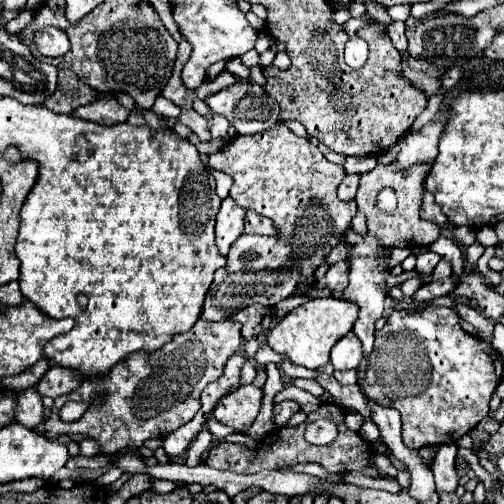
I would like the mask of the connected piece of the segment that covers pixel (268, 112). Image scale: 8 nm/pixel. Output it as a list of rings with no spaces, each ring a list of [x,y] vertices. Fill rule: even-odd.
[[[240,80],[240,82],[232,84],[232,86],[228,86],[228,88],[222,88],[220,92],[216,92],[212,96],[206,96],[204,102],[208,104],[208,108],[214,114],[222,114],[224,118],[228,118],[228,122],[238,130],[238,134],[264,132],[272,124],[278,122],[278,114],[280,114],[278,102],[270,94],[266,94],[266,90],[262,86],[246,82],[246,80]]]

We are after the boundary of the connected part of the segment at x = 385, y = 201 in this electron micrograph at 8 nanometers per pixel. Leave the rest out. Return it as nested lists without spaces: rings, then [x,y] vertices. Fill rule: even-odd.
[[[390,188],[384,190],[384,192],[380,192],[380,196],[378,196],[378,206],[388,213],[394,212],[394,208],[396,208],[396,194],[394,194]]]

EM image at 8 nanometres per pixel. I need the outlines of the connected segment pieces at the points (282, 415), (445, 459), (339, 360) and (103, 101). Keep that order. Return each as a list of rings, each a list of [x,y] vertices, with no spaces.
[[[284,400],[280,404],[274,404],[274,426],[280,428],[280,426],[286,426],[288,420],[294,416],[294,412],[298,412],[298,404],[296,400]]]
[[[444,444],[440,446],[438,454],[434,456],[432,472],[436,478],[436,488],[442,492],[454,492],[458,486],[458,474],[456,474],[456,444]]]
[[[350,330],[342,336],[330,352],[330,362],[336,370],[356,370],[362,360],[362,344],[356,340],[356,334]]]
[[[102,96],[100,100],[94,100],[86,106],[80,106],[74,112],[74,116],[82,118],[82,120],[90,120],[96,124],[106,124],[106,126],[126,122],[128,114],[130,114],[130,110],[120,106],[114,96]]]

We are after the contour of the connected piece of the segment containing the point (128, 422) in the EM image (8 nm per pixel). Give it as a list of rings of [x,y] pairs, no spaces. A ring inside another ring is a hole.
[[[230,318],[220,322],[198,320],[190,332],[172,338],[172,342],[152,352],[152,356],[144,352],[128,356],[128,364],[112,368],[112,376],[108,376],[104,384],[96,384],[96,388],[92,388],[92,384],[80,384],[74,392],[54,398],[52,414],[46,420],[48,438],[54,440],[60,434],[86,434],[100,444],[102,454],[136,450],[148,438],[164,438],[190,422],[198,412],[202,390],[222,374],[226,360],[240,348],[240,328],[242,326]],[[96,398],[102,398],[100,406],[94,404]],[[70,400],[88,402],[88,410],[82,420],[66,424],[60,420],[58,412]]]

